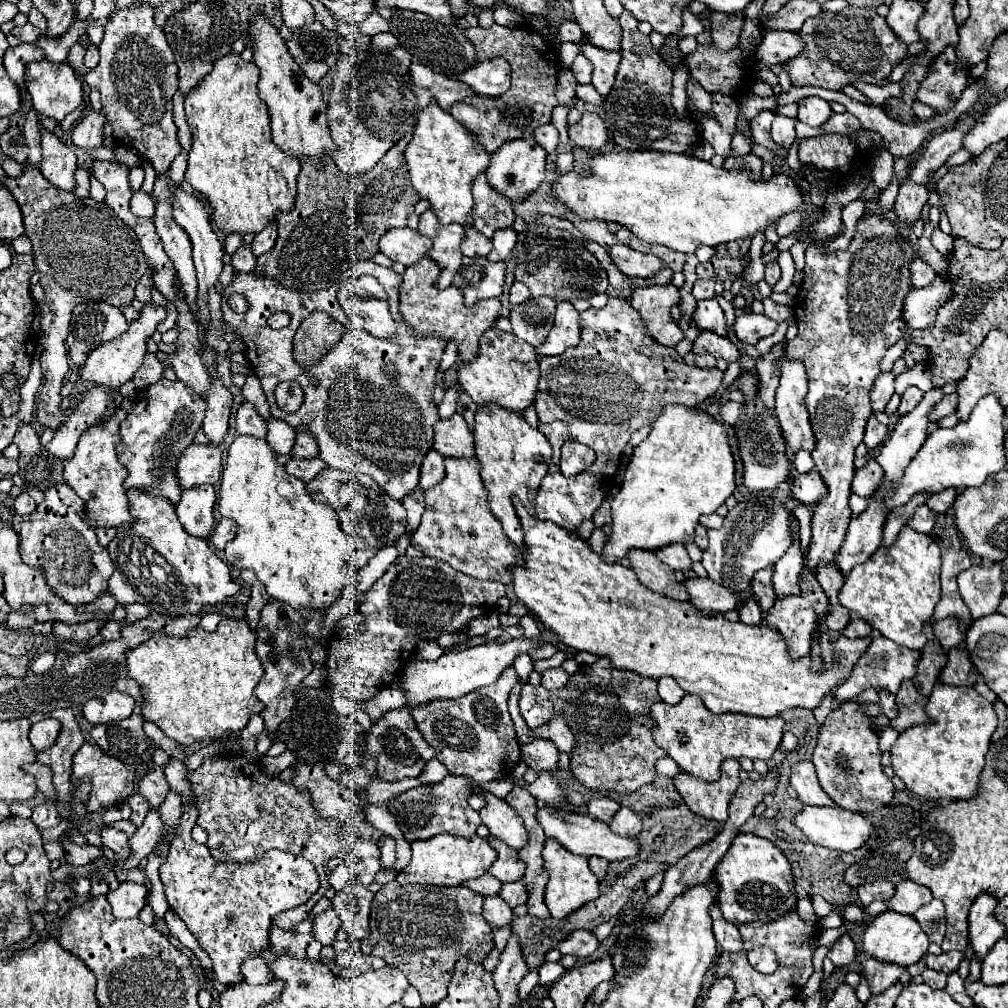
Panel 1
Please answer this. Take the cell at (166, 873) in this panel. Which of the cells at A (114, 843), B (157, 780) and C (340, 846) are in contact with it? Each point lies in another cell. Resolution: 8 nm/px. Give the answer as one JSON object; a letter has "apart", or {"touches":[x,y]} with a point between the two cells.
{"A":"apart","B":{"touches":[165,779]},"C":{"touches":[264,854]}}

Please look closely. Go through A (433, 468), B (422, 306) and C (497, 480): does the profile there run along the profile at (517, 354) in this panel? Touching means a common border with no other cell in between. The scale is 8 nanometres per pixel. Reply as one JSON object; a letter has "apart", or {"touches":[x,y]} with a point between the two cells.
{"A":"apart","B":{"touches":[478,346]},"C":{"touches":[502,407]}}

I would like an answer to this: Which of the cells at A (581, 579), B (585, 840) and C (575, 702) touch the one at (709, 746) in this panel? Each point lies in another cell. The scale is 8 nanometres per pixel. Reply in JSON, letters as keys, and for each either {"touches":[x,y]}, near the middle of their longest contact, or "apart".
{"A":{"touches":[728,712]},"B":"apart","C":{"touches":[654,728]}}

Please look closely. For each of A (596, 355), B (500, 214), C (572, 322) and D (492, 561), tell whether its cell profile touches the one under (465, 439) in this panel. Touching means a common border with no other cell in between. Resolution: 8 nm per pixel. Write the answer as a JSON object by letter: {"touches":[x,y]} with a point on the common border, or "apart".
{"A":"apart","B":"apart","C":"apart","D":{"touches":[459,457]}}

